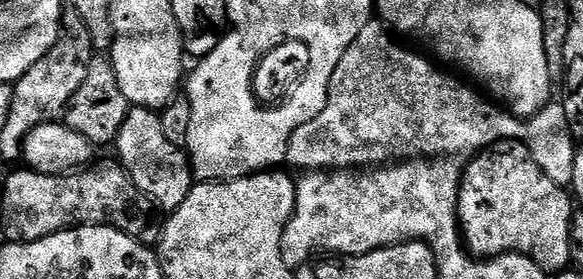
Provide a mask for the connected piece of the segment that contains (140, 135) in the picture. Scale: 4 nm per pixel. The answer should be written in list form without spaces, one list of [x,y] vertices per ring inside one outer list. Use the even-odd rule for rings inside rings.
[[[131,107],[129,114],[124,118],[124,126],[120,126],[117,148],[117,159],[123,170],[163,213],[176,211],[180,202],[184,202],[184,198],[188,198],[188,194],[194,189],[196,177],[190,166],[190,157],[183,149],[168,142],[164,134],[162,117],[155,109]]]

